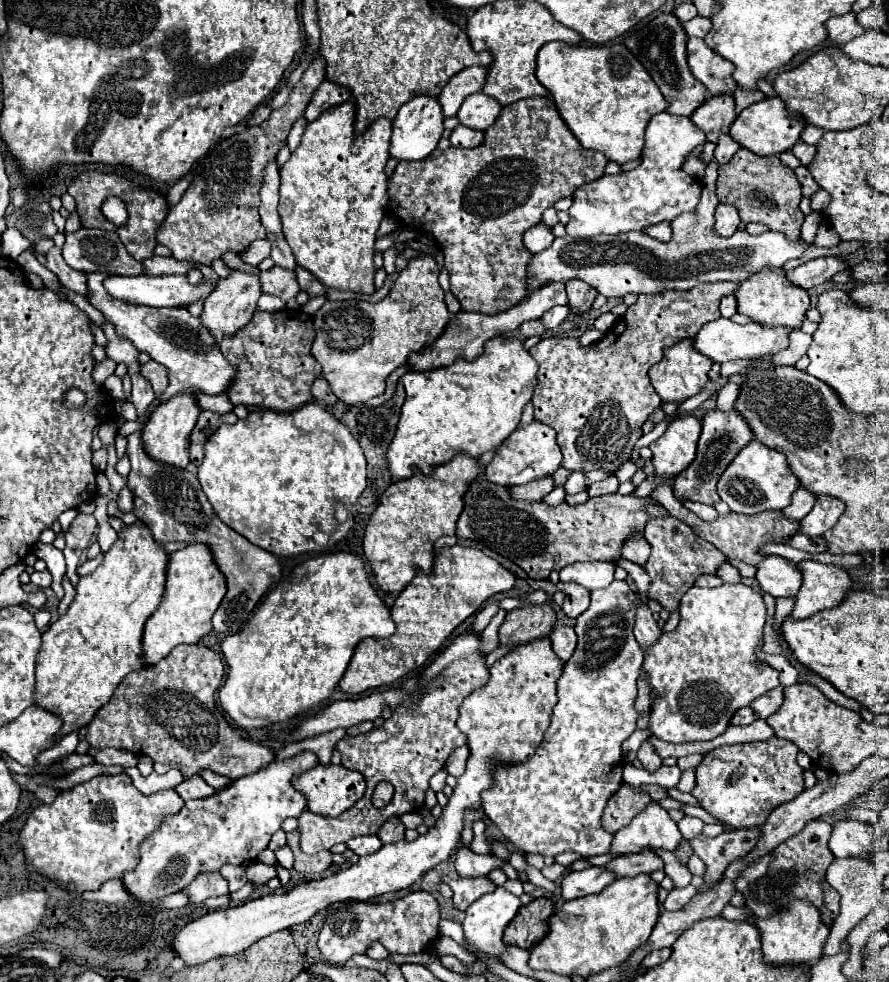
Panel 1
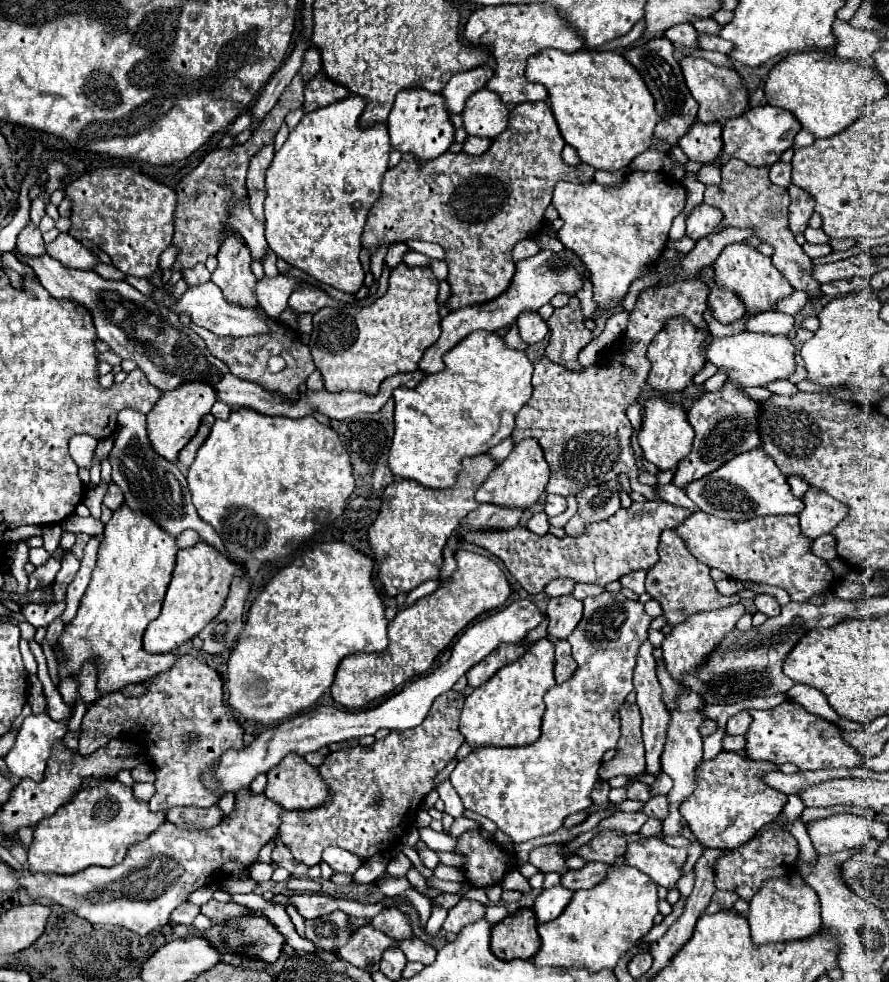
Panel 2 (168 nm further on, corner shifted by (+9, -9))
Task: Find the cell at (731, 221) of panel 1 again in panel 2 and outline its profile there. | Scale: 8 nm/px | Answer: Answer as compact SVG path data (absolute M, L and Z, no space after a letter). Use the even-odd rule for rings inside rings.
M707 203L693 207L693 211L687 217L687 237L697 241L709 233L715 233L715 227L721 223L721 219L723 215Z

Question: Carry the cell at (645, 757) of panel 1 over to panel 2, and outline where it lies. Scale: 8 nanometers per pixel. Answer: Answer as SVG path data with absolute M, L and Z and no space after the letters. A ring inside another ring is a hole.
M623 703L619 707L621 737L615 747L615 757L601 765L601 779L611 779L617 775L639 775L645 771L645 751L641 739L641 713L637 705Z

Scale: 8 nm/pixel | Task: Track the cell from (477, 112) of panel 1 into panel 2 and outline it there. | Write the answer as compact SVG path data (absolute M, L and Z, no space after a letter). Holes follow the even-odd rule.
M479 89L469 97L463 111L463 127L469 135L477 137L497 137L507 129L511 107L501 101L501 97L489 89Z

